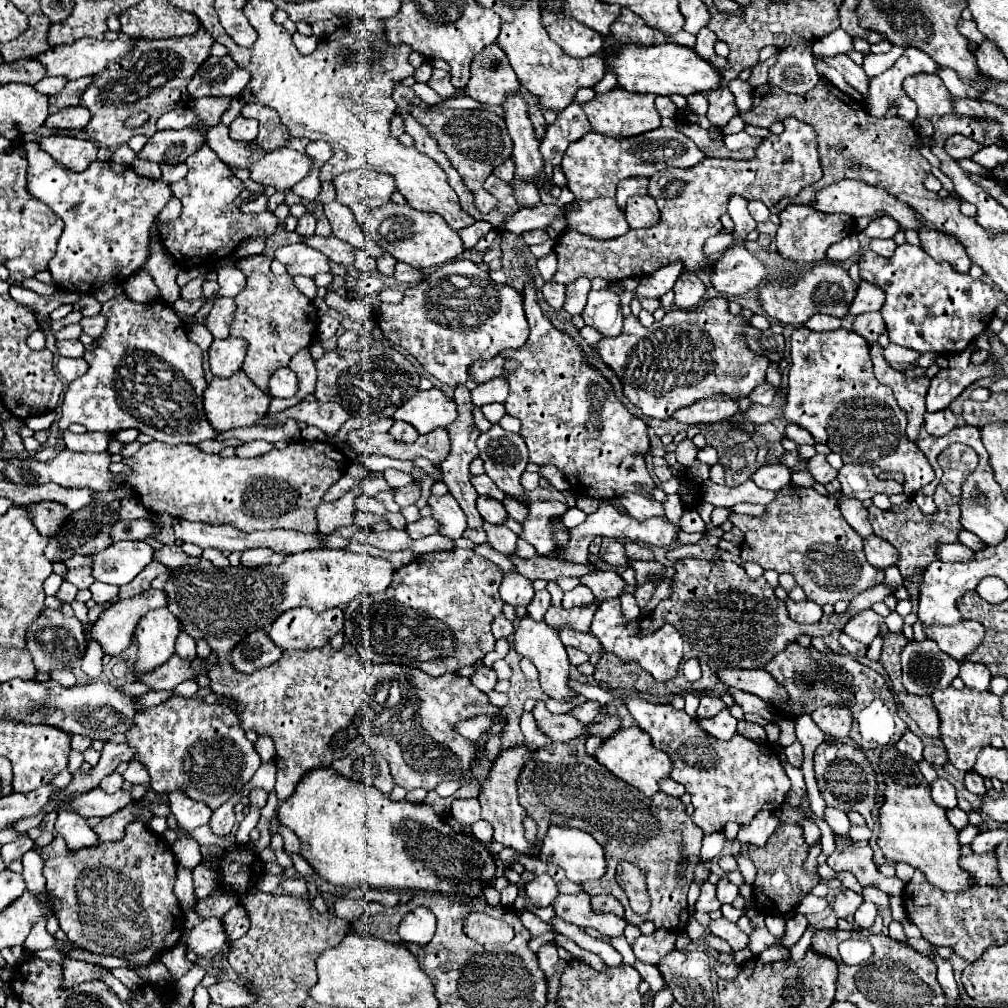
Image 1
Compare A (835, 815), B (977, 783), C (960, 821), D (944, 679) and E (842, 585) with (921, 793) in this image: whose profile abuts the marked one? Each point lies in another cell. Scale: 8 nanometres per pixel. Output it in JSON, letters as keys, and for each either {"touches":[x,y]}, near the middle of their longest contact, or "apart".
{"A":"apart","B":"apart","C":{"touches":[949,821]},"D":"apart","E":"apart"}

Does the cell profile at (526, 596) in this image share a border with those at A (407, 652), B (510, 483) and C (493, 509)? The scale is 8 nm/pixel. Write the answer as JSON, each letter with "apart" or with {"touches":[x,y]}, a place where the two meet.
{"A":{"touches":[499,590]},"B":"apart","C":"apart"}

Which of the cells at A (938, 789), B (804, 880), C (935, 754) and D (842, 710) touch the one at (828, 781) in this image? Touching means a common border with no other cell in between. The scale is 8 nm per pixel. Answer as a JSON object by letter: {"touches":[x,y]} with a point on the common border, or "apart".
{"A":"apart","B":"apart","C":"apart","D":{"touches":[833,739]}}

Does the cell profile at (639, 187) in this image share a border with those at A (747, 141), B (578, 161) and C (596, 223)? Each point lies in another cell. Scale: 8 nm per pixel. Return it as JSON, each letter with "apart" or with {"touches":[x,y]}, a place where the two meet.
{"A":"apart","B":{"touches":[625,179]},"C":{"touches":[617,205]}}

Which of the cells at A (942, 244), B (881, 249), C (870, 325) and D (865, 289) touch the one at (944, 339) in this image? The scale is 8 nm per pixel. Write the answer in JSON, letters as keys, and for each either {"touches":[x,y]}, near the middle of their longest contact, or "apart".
{"A":{"touches":[942,261]},"B":{"touches":[882,255]},"C":{"touches":[883,320]},"D":{"touches":[878,288]}}

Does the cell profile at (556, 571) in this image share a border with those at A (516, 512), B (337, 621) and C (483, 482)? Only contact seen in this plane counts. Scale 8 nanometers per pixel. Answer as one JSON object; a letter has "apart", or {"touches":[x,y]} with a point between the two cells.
{"A":"apart","B":"apart","C":"apart"}

